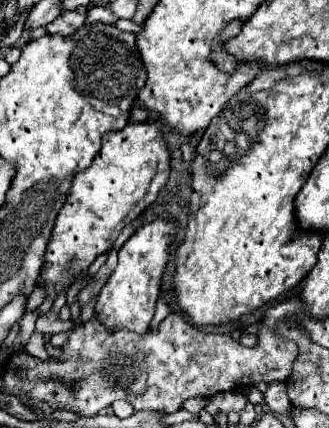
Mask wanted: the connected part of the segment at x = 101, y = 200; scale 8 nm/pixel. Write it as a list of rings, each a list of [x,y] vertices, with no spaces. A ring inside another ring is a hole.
[[[154,122],[126,124],[124,130],[104,134],[100,152],[96,154],[96,158],[84,172],[74,176],[68,198],[54,222],[52,238],[46,246],[44,266],[42,266],[42,274],[40,274],[40,286],[44,288],[46,296],[56,298],[60,294],[66,294],[68,288],[72,286],[72,282],[78,280],[80,274],[84,270],[88,270],[90,264],[100,254],[106,254],[112,248],[112,244],[118,238],[118,234],[122,232],[122,228],[128,226],[132,220],[136,220],[156,200],[160,188],[168,180],[168,170],[170,170],[170,160],[166,158],[168,154],[170,152],[166,148],[164,136]]]

